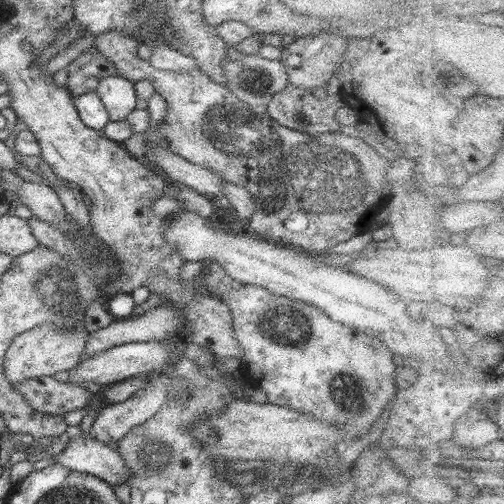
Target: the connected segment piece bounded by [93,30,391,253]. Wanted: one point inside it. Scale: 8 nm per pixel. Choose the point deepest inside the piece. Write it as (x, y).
(290, 175)

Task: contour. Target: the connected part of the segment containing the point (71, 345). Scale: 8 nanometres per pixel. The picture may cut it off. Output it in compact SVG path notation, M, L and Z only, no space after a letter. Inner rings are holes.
M41 323L31 330L13 337L5 351L1 368L11 386L23 380L35 380L41 376L51 377L55 373L75 368L83 354L88 332L84 327L55 329L51 323Z

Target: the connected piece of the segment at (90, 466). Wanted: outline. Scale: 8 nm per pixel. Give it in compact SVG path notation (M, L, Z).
M87 437L64 440L65 449L56 456L50 456L51 462L59 463L75 472L89 473L110 485L125 483L129 478L125 461L114 448Z

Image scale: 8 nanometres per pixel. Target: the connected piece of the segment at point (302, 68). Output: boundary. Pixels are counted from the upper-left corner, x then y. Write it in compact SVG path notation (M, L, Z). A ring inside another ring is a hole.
M329 32L294 38L287 48L282 48L283 55L294 53L299 56L297 67L284 63L288 82L311 91L322 88L339 68L347 44L347 38Z

